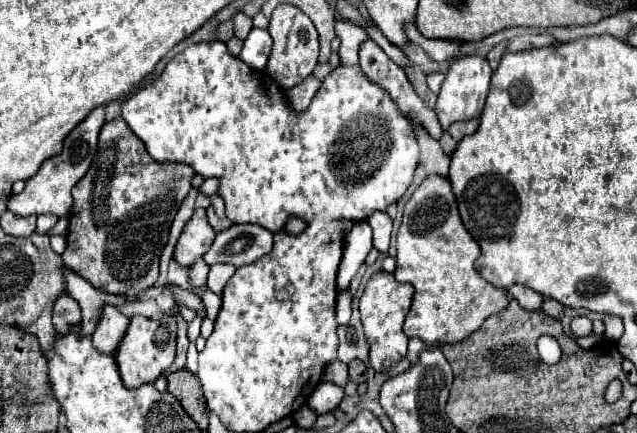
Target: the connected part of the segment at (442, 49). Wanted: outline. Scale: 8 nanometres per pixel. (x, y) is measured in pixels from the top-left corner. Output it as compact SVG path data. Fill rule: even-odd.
M407 25L407 35L415 45L421 45L427 51L427 55L437 63L445 63L461 49L461 43L457 41L441 41L441 39L423 37L415 25Z

